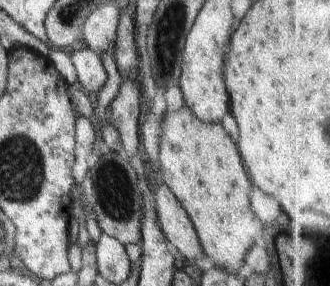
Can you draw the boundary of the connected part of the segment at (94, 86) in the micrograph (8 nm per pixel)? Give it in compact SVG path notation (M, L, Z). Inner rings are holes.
M90 48L74 51L70 54L75 72L77 73L77 85L87 93L98 93L107 83L107 71L103 67L101 57Z

